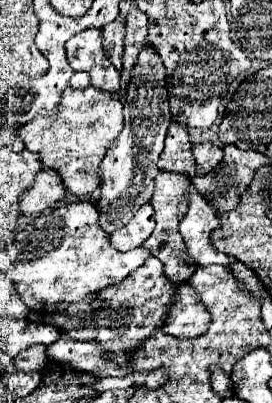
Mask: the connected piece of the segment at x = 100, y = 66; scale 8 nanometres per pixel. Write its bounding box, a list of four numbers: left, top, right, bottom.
[67,29,119,91]

